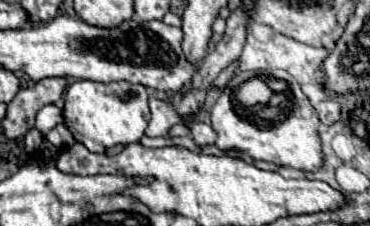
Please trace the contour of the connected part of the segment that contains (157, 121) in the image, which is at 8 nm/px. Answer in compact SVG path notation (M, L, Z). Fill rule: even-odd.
M150 98L150 112L152 112L152 118L146 128L146 136L166 136L174 124L184 122L170 104L158 98Z

